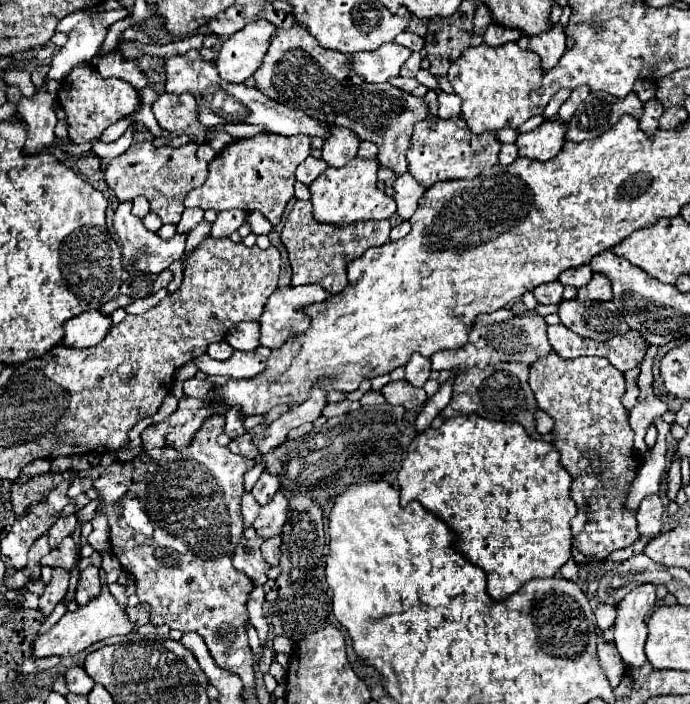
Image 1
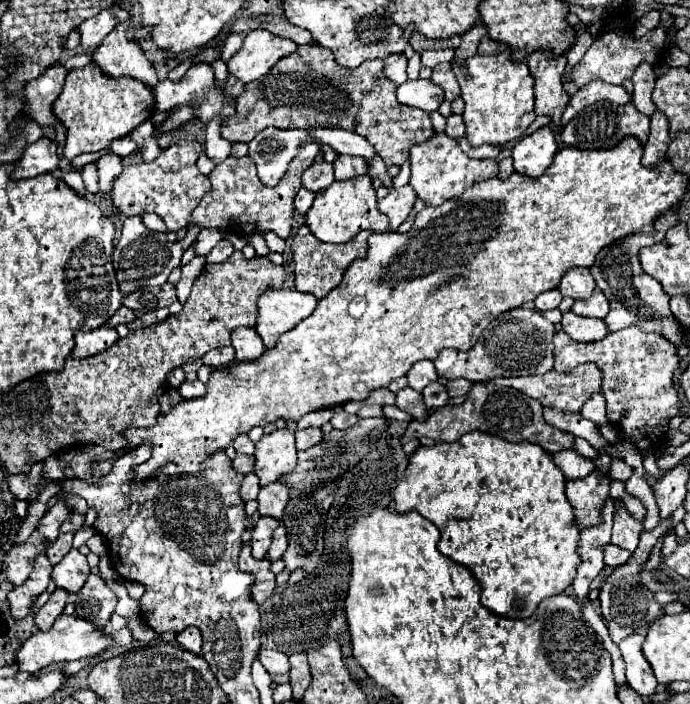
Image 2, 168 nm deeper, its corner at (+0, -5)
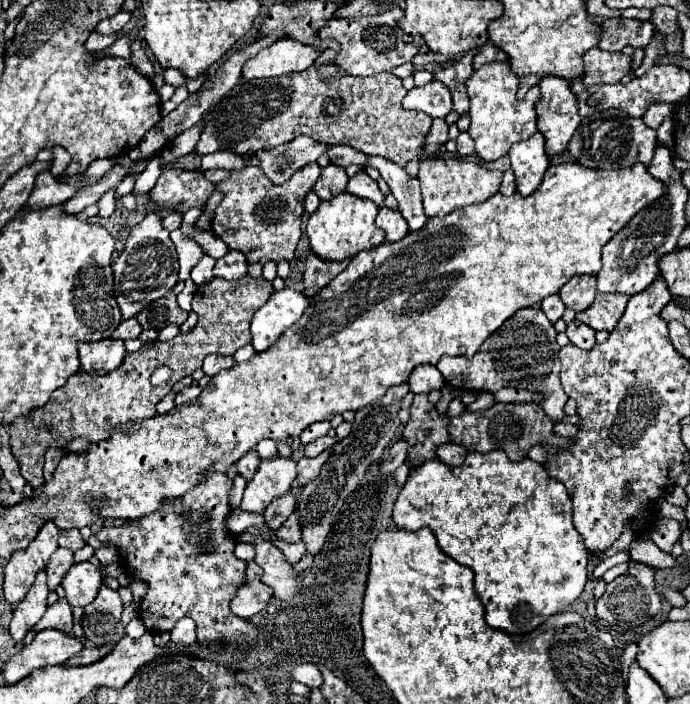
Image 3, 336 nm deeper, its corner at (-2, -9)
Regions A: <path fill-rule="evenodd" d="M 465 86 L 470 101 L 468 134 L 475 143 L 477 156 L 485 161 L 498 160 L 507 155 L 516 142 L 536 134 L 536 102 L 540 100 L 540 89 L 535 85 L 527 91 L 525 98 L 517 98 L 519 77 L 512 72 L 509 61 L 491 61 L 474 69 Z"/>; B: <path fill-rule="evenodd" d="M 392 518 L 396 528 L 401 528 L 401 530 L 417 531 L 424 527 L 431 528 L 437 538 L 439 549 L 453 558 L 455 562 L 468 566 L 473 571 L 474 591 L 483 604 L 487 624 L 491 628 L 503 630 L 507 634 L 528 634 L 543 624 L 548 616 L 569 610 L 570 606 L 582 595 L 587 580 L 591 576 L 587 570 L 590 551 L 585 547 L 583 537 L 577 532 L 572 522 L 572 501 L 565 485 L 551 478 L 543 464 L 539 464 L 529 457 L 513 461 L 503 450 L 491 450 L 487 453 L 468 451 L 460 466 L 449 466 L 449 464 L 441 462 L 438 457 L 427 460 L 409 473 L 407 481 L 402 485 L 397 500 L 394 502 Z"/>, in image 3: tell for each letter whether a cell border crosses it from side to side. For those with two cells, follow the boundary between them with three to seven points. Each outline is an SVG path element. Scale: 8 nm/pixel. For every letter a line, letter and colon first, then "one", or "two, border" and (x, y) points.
A: one
B: one

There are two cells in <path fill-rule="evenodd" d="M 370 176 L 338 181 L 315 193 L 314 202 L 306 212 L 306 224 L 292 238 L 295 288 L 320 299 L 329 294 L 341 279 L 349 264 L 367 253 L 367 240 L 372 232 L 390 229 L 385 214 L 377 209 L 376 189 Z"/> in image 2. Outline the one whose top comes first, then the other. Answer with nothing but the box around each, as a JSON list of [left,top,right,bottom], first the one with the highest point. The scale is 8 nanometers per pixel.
[[306,176,390,245],[292,225,371,299]]

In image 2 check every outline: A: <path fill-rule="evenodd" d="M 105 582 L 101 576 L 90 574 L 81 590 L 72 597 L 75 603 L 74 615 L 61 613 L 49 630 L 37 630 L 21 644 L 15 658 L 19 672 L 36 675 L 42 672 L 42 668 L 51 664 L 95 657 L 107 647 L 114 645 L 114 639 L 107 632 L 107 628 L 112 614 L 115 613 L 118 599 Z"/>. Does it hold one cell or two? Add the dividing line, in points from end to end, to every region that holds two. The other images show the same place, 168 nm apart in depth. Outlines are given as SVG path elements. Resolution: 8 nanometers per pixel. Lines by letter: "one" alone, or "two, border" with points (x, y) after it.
A: two, border (74, 615), (87, 619), (98, 628), (106, 630)

